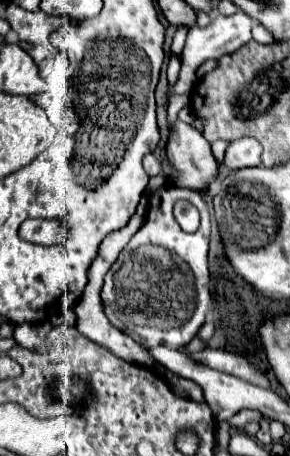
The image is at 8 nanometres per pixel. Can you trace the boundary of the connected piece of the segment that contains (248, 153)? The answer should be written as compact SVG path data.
M244 137L244 139L236 139L228 145L226 149L226 161L224 165L228 169L242 169L242 167L254 167L254 165L262 165L262 147L256 139L252 137Z

